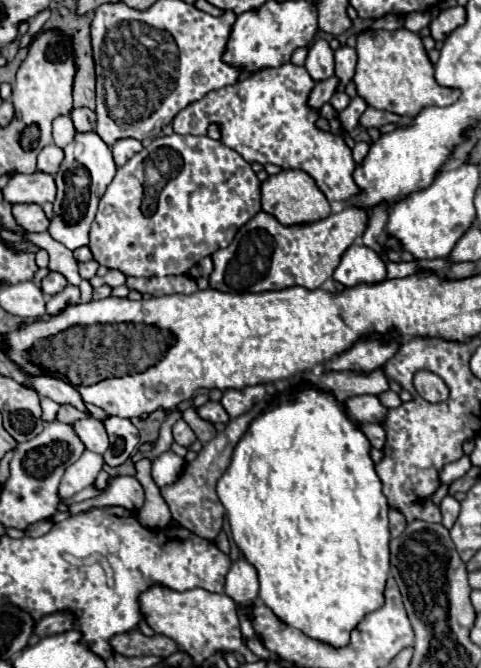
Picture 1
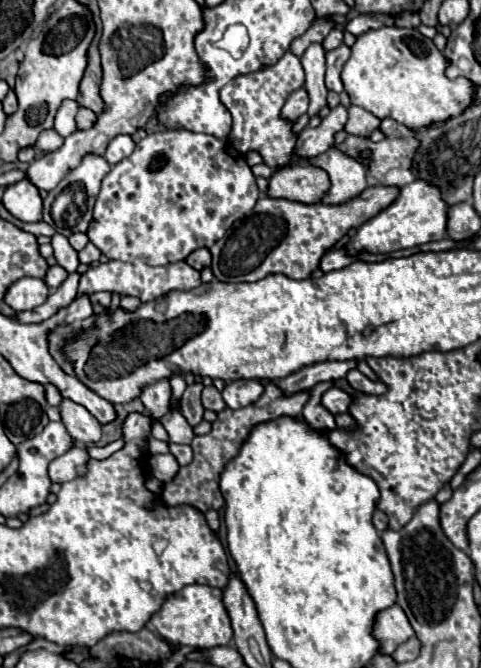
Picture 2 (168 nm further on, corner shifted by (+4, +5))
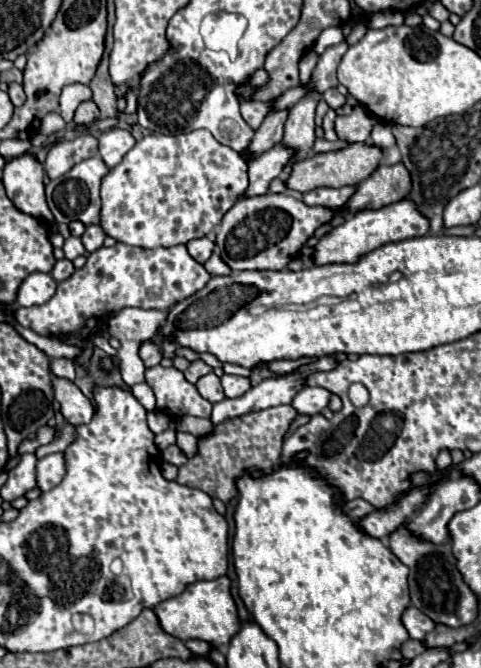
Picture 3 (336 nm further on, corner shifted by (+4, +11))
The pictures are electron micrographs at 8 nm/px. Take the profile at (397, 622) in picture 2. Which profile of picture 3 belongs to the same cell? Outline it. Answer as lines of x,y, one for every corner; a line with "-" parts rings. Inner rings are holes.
407,607
403,611
401,621
403,621
403,627
407,629
411,639
423,639
425,633
433,631
433,627
435,627
435,623
415,607

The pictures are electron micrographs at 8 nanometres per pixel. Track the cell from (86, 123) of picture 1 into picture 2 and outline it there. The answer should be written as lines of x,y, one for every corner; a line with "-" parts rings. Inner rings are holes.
81,107
77,111
77,129
91,129
95,125
97,115
93,111
87,111
85,107

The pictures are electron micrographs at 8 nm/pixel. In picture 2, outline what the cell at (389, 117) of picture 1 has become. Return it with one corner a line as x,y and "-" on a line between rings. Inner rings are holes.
351,105
347,109
349,117
345,123
345,133
349,135
357,135
357,137
369,137
375,129
379,129
379,119
375,115
371,115
369,111
365,111
363,107

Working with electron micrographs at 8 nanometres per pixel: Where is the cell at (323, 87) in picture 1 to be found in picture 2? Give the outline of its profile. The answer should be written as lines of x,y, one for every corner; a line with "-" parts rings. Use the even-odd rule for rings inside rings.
297,89
287,97
287,101
285,101
283,109
281,109
281,117
285,121
295,121
295,119
299,119
301,115
307,113
307,105
309,105
307,103
307,91

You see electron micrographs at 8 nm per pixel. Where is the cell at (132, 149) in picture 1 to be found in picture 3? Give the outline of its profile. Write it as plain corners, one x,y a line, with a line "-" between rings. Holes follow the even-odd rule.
109,129
99,137
99,155
107,167
115,167
135,145
135,137
125,129

